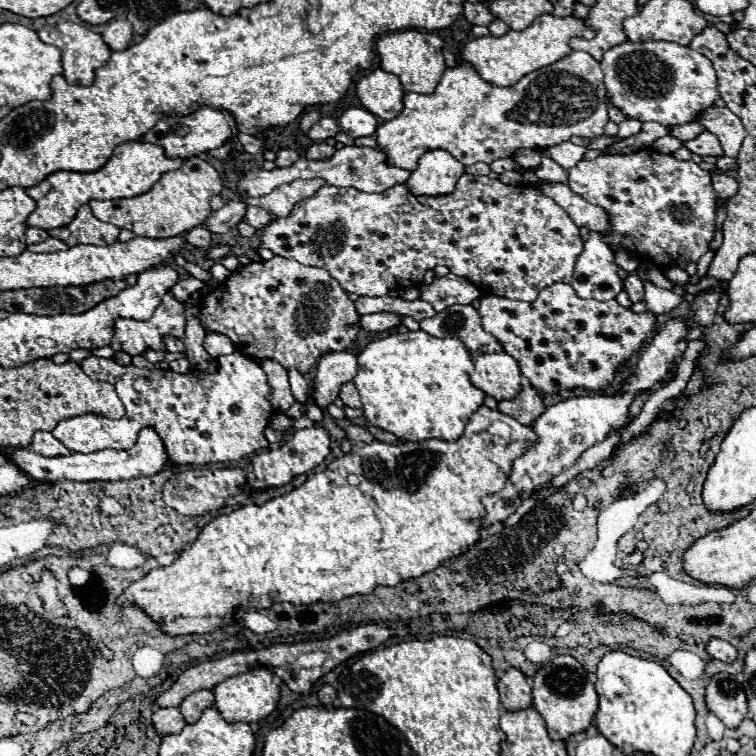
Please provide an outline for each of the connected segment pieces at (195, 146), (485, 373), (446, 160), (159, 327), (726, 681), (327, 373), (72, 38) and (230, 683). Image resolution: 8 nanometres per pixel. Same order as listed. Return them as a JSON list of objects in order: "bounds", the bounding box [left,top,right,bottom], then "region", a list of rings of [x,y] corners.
[{"bounds":[143,107,237,157],"region":[[[199,107],[195,113],[185,115],[183,119],[177,117],[163,117],[149,133],[143,135],[143,141],[147,143],[155,143],[155,145],[163,145],[165,155],[167,157],[193,157],[211,149],[221,147],[225,141],[229,141],[233,135],[237,135],[237,121],[235,117],[225,111],[225,109],[213,109],[213,107]]]},{"bounds":[471,353,521,401],"region":[[[481,353],[475,359],[471,381],[501,401],[515,397],[517,389],[521,389],[521,369],[509,353]]]},{"bounds":[407,149,465,195],"region":[[[433,149],[421,157],[419,167],[411,173],[407,185],[413,195],[445,195],[453,193],[463,173],[465,165],[461,165],[449,151]]]},{"bounds":[111,293,185,357],"region":[[[171,293],[165,295],[165,301],[155,309],[153,317],[147,321],[135,319],[117,319],[115,333],[111,339],[113,351],[125,351],[131,357],[143,355],[145,351],[161,351],[165,349],[163,337],[173,335],[183,339],[185,317],[183,317],[183,303],[175,301]]]},{"bounds":[707,673,747,727],"region":[[[717,673],[707,685],[707,709],[715,713],[725,727],[739,727],[747,713],[747,697],[735,675]]]},{"bounds":[313,351,359,407],"region":[[[351,351],[325,353],[317,365],[317,377],[313,385],[313,399],[319,407],[327,407],[337,399],[341,385],[353,381],[359,373],[357,355]]]},{"bounds":[39,23,111,85],"region":[[[57,23],[57,25],[45,25],[39,31],[39,39],[43,43],[55,45],[63,51],[63,77],[71,83],[71,85],[91,85],[95,79],[95,71],[103,65],[107,65],[109,57],[111,57],[111,47],[103,41],[103,37],[95,31],[91,31],[85,25],[79,23]]]},{"bounds":[215,667,279,723],"region":[[[257,667],[251,669],[249,673],[229,677],[215,687],[215,707],[229,723],[261,721],[277,707],[277,701],[279,701],[279,687],[273,683],[273,673],[267,667]]]}]

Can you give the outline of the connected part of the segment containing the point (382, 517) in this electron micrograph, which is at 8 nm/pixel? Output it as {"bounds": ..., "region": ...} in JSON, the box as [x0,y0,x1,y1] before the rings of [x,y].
{"bounds":[119,405,537,635],"region":[[[485,405],[479,407],[479,411],[471,417],[471,421],[465,427],[465,435],[457,441],[441,441],[441,439],[427,439],[421,443],[401,441],[397,445],[373,441],[373,443],[355,443],[355,451],[351,449],[347,455],[335,459],[323,473],[311,475],[301,487],[293,489],[291,493],[285,493],[281,497],[275,497],[267,503],[259,505],[243,505],[229,515],[219,515],[213,519],[205,529],[199,533],[197,541],[185,547],[179,553],[179,559],[169,567],[157,567],[151,573],[147,573],[141,581],[131,583],[127,591],[119,597],[121,605],[139,605],[143,607],[155,621],[161,621],[161,627],[167,635],[185,635],[185,633],[211,633],[215,627],[223,627],[231,623],[231,611],[237,607],[253,607],[253,609],[267,609],[275,601],[289,601],[293,605],[309,605],[315,601],[339,601],[343,597],[351,597],[355,593],[371,593],[377,585],[397,585],[407,579],[421,577],[427,571],[433,571],[437,565],[441,565],[447,559],[457,557],[459,553],[465,553],[467,549],[475,547],[479,543],[479,533],[483,529],[481,517],[487,513],[481,499],[485,495],[497,493],[505,487],[507,477],[511,475],[513,461],[525,453],[531,445],[537,443],[537,433],[533,431],[533,425],[521,425],[517,419],[501,413],[499,409],[489,409]]]}

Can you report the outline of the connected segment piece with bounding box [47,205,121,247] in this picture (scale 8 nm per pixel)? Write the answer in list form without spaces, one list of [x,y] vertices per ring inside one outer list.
[[[83,205],[75,219],[65,225],[65,227],[57,227],[57,229],[49,229],[47,233],[63,243],[67,243],[69,247],[79,245],[79,243],[91,243],[91,245],[111,245],[117,243],[119,239],[119,227],[111,225],[111,223],[103,223],[99,221],[93,213],[89,205]]]

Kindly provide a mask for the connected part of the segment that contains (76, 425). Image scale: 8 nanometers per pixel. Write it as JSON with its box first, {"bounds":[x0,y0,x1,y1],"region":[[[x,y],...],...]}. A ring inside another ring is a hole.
{"bounds":[53,351,275,465],"region":[[[235,351],[217,359],[217,371],[205,373],[193,369],[185,375],[171,369],[139,369],[135,365],[121,367],[113,359],[87,357],[81,369],[97,381],[115,385],[127,413],[121,419],[107,419],[97,413],[71,417],[61,421],[53,435],[77,453],[93,453],[99,449],[127,451],[137,443],[137,435],[145,427],[153,427],[161,437],[169,465],[207,465],[229,463],[251,457],[269,447],[265,429],[275,413],[269,395],[271,387],[265,371],[245,353]]]}

